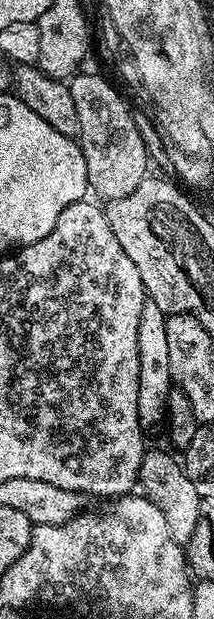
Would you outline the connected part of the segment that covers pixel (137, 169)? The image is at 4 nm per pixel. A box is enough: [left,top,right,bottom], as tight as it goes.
[68,74,148,204]

